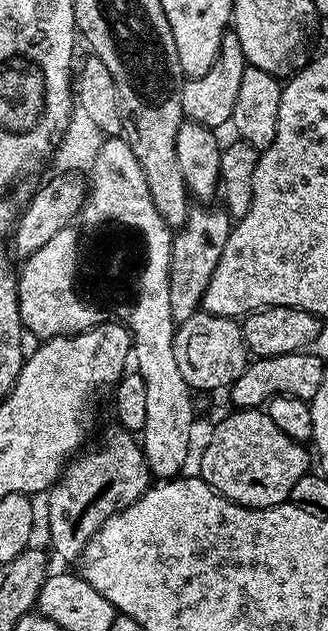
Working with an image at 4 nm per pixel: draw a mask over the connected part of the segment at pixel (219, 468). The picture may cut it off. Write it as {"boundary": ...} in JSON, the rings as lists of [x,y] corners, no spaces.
{"boundary":[[[232,409],[221,423],[217,422],[213,429],[210,445],[203,454],[199,478],[203,479],[220,495],[241,503],[244,507],[276,507],[280,503],[289,502],[290,489],[302,476],[309,474],[308,451],[305,444],[294,441],[270,421],[264,409]]]}

